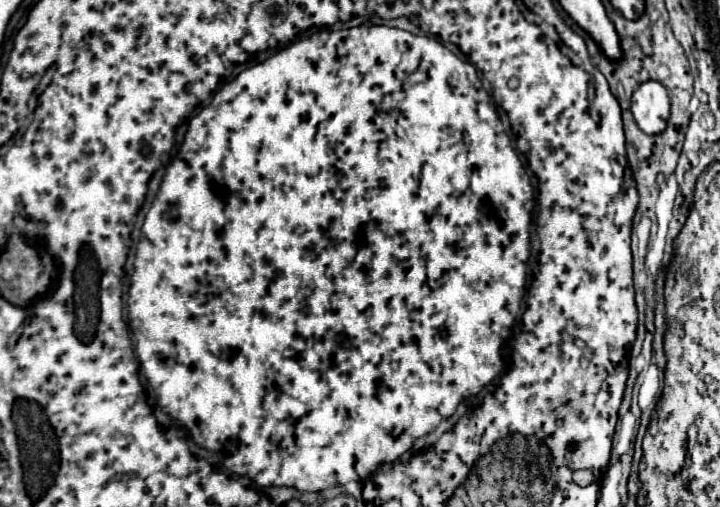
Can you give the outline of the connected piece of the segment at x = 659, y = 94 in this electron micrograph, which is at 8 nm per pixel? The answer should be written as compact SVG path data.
M643 82L631 98L631 112L645 134L661 134L669 120L669 94L659 82Z

